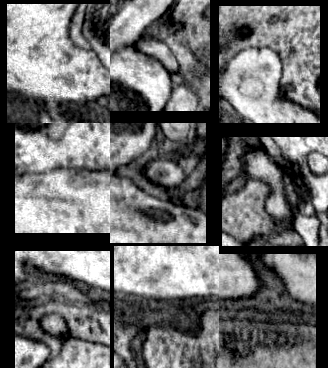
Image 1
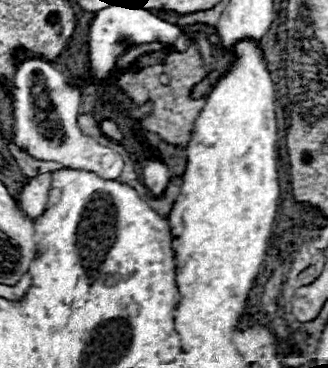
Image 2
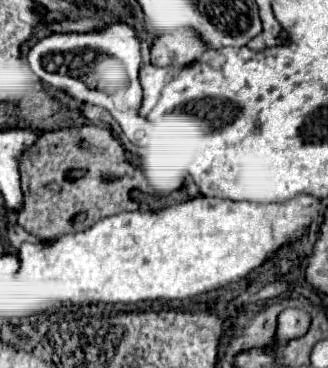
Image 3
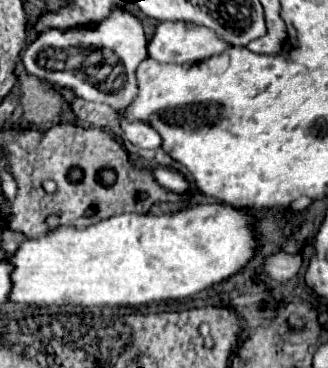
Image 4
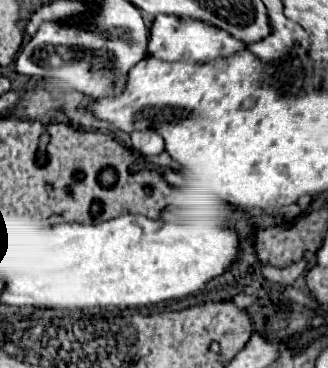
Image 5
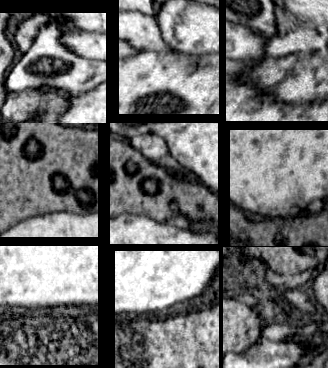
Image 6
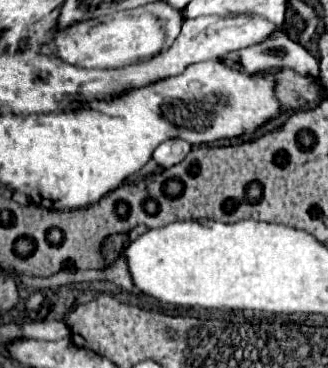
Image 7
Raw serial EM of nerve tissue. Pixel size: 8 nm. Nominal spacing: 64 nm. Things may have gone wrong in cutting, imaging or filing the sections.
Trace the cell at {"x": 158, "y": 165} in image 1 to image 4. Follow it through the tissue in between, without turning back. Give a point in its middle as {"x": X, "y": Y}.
{"x": 170, "y": 180}

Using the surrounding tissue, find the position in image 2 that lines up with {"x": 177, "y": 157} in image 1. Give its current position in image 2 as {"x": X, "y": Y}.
{"x": 138, "y": 158}

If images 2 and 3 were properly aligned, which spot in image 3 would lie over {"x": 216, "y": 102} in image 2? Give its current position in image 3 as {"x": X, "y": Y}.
{"x": 85, "y": 241}

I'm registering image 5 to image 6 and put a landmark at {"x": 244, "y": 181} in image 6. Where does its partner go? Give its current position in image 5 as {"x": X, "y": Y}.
{"x": 233, "y": 174}

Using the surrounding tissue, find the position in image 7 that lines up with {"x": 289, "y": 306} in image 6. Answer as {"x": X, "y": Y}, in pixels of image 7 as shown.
{"x": 42, "y": 305}

